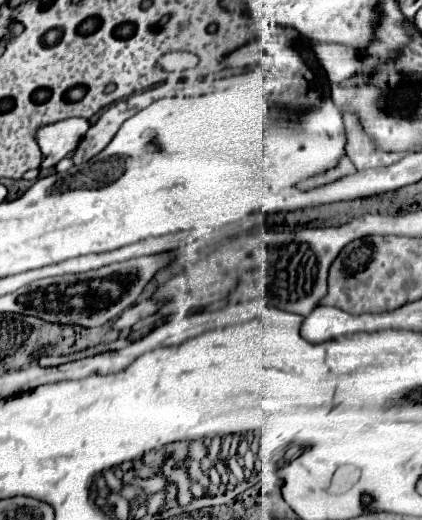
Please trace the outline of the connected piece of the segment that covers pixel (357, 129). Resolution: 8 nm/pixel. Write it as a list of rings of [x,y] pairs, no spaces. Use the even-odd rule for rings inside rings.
[[[345,113],[343,120],[346,138],[348,138],[346,152],[348,152],[348,158],[352,160],[352,164],[356,166],[356,170],[390,166],[390,164],[398,162],[402,156],[406,156],[402,152],[378,150],[378,146],[374,146],[374,142],[370,142],[370,136],[362,130],[362,124],[354,114]]]

